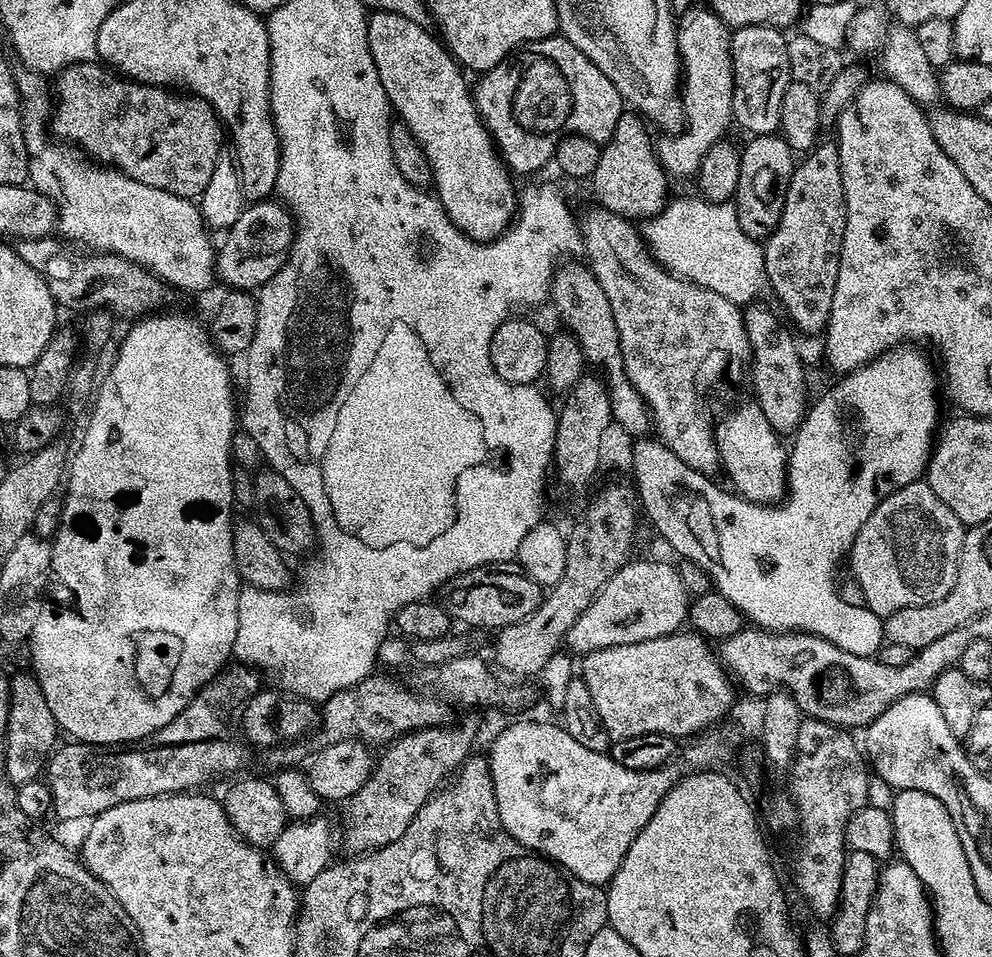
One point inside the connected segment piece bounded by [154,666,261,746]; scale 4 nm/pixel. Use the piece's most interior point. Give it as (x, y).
(203, 718)

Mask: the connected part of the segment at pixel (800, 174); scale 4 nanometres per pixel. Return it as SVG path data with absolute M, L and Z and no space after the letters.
M834 142L821 143L803 157L804 160L792 169L792 177L786 190L786 202L782 206L782 218L768 239L763 241L764 274L767 287L784 307L783 315L792 319L791 327L797 333L805 332L812 336L823 333L828 327L830 310L834 302L834 286L838 282L838 266L842 238L846 230L846 206L842 186L842 166L838 158L838 146Z

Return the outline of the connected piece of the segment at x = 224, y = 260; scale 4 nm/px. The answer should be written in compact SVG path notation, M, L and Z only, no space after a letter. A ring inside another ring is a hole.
M252 202L244 208L241 216L227 229L224 245L219 245L214 256L214 272L228 283L232 290L259 290L274 278L274 274L284 267L288 250L294 239L294 217L283 203ZM256 228L272 228L272 244L267 244L256 233Z

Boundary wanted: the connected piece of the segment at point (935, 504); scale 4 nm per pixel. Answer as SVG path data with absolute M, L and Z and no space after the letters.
M927 482L907 484L891 492L877 506L874 514L866 518L862 530L856 535L856 541L852 543L852 572L856 575L856 584L860 587L861 594L864 595L863 603L875 616L883 618L946 598L958 574L958 558L965 531L965 525L936 497Z

